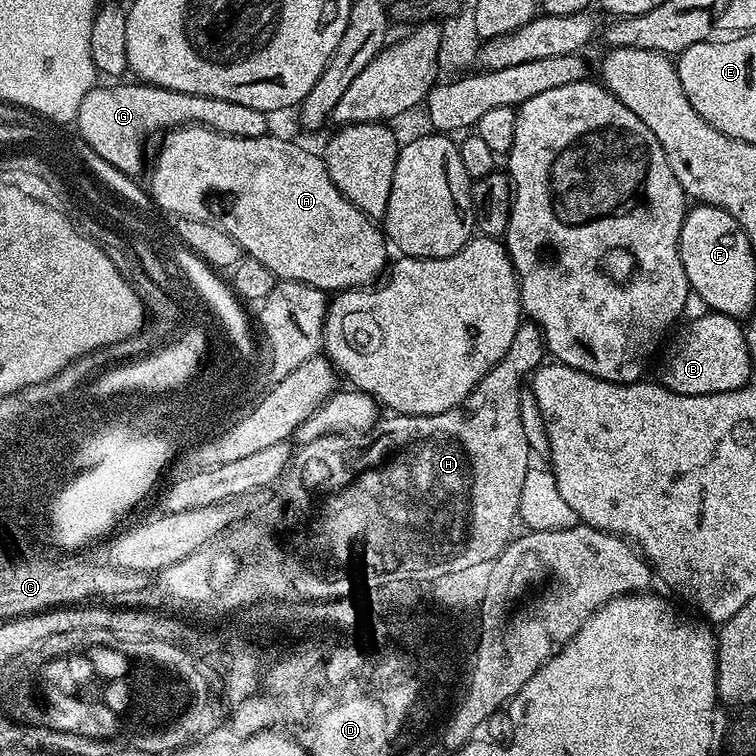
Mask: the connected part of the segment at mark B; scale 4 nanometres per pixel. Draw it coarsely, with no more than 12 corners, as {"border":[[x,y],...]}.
{"border":[[709,311],[669,341],[659,383],[683,396],[751,381],[745,329]]}

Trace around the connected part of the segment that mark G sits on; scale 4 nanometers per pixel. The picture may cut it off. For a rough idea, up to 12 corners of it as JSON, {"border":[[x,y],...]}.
{"border":[[143,82],[91,88],[74,128],[133,178],[155,132],[269,135],[254,106]]}

